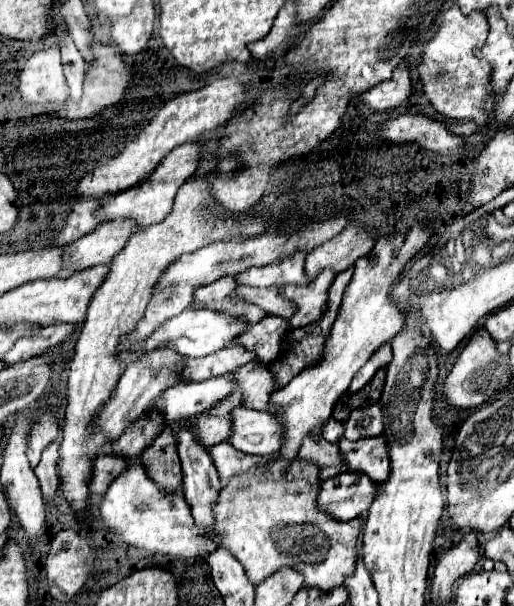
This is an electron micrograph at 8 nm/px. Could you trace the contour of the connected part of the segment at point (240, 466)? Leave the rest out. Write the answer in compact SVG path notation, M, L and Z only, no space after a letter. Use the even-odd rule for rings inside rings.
M218 443L218 445L210 447L210 455L214 459L214 465L216 465L220 477L224 477L224 479L232 477L234 473L248 471L248 469L260 465L260 461L262 461L260 457L242 453L238 449L230 447L228 443Z

